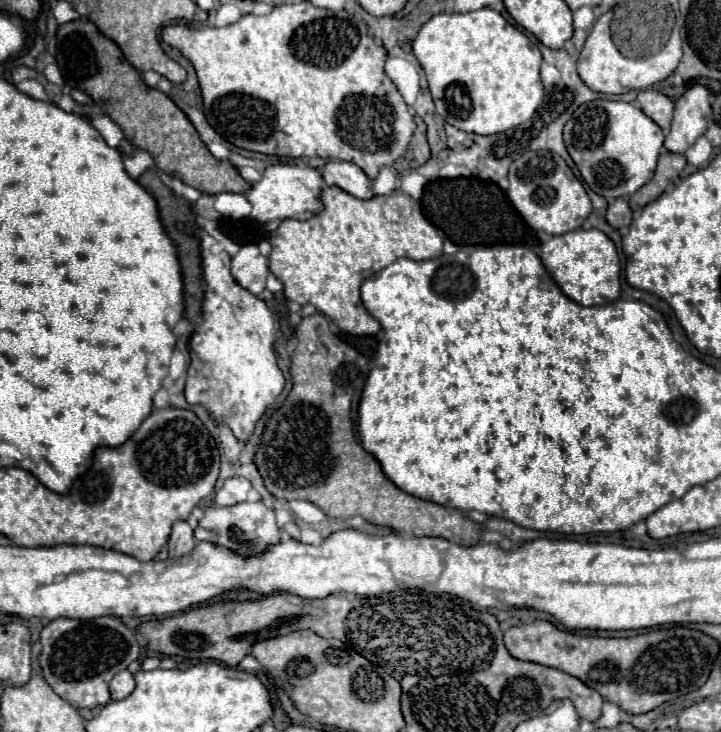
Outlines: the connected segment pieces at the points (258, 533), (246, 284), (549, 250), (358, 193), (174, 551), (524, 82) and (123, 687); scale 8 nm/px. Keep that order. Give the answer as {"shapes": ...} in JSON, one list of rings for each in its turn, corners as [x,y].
{"shapes":[[[[261,501],[255,503],[237,503],[231,507],[207,507],[205,517],[199,521],[195,529],[195,537],[199,541],[213,541],[217,545],[229,547],[241,555],[257,555],[263,553],[267,545],[279,543],[279,527],[275,523],[275,511],[265,507]]],[[[243,245],[231,261],[231,275],[243,289],[261,295],[265,289],[265,277],[269,275],[267,257],[259,253],[257,245]]],[[[577,229],[557,237],[549,237],[541,243],[539,259],[543,267],[549,271],[553,281],[559,285],[563,295],[573,299],[579,305],[593,307],[593,305],[607,305],[619,299],[619,255],[613,241],[599,229]]],[[[327,161],[321,169],[321,177],[327,185],[337,185],[357,199],[373,197],[371,179],[353,163],[347,161]]],[[[177,521],[173,525],[171,537],[169,537],[169,557],[181,557],[187,555],[193,547],[195,547],[195,537],[193,537],[193,529],[189,527],[187,521]]],[[[493,9],[431,17],[419,29],[413,53],[427,75],[437,113],[461,131],[503,133],[531,119],[543,101],[544,87],[539,79],[543,59],[537,45]]],[[[123,669],[111,679],[111,699],[125,699],[133,689],[135,689],[135,679],[127,669]]]]}

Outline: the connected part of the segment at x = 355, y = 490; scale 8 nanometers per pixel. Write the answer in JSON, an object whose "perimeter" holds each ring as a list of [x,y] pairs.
{"perimeter":[[[319,313],[303,317],[301,323],[295,327],[295,335],[299,343],[291,355],[293,389],[289,391],[281,407],[277,407],[275,413],[267,419],[265,431],[261,435],[261,443],[253,459],[269,493],[285,501],[291,501],[291,499],[311,501],[317,507],[321,507],[327,517],[333,517],[333,519],[349,519],[359,515],[369,523],[391,527],[401,535],[443,537],[457,545],[465,545],[465,547],[475,545],[479,541],[481,525],[465,519],[465,515],[459,509],[447,509],[443,505],[423,501],[401,491],[383,475],[377,459],[367,451],[363,451],[361,443],[355,441],[357,433],[351,423],[351,401],[353,401],[353,395],[361,395],[363,391],[363,385],[369,373],[367,359],[361,353],[357,353],[353,347],[337,339],[329,331],[327,319]]]}

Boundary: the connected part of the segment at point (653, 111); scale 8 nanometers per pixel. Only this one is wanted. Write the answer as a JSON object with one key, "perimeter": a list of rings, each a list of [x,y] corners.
{"perimeter":[[[645,89],[645,91],[639,91],[637,103],[649,119],[653,119],[657,125],[661,125],[661,129],[665,133],[669,131],[671,117],[673,117],[673,101],[667,95],[663,95],[655,89]]]}

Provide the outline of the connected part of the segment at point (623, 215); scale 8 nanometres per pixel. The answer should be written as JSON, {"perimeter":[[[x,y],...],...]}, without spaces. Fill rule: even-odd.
{"perimeter":[[[615,199],[607,209],[607,223],[615,229],[623,229],[631,225],[631,209],[625,199]]]}

